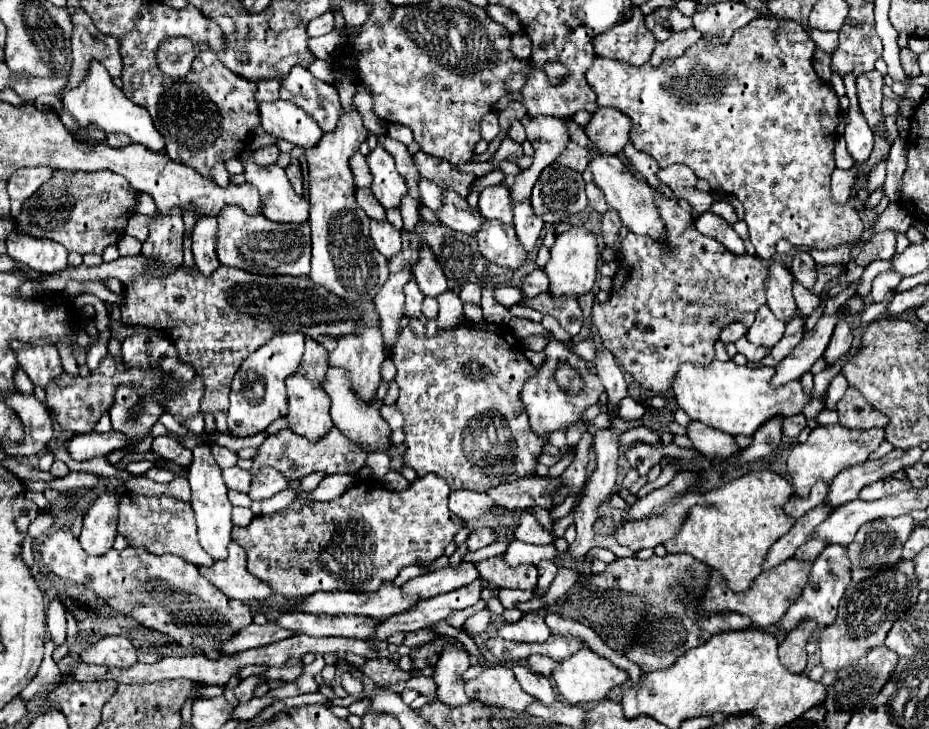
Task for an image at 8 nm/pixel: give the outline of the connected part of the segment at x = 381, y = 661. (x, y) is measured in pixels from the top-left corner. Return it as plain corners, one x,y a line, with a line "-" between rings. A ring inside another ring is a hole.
372,658
372,660
366,660
366,662
364,662
364,664
360,664
360,666
352,664
352,668
350,668
348,672
352,672
352,670
360,670
364,676
370,676
370,680
374,680
374,682
378,682
378,684
382,684
382,686
398,684
398,682
404,682
404,680
408,680
408,678
410,678
410,674
408,674
408,672
400,670
400,668
398,668
392,660
388,660
388,658

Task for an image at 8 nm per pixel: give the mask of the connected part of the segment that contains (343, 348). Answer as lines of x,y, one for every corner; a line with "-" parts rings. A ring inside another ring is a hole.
360,326
358,334
344,336
344,340
342,338
338,340
338,348
330,354
330,366
344,368
350,374
352,392
356,392
360,396
360,400
370,404
374,400
376,388
380,384
380,366
382,366
384,358
386,358
386,354
384,354
384,340
382,340
380,326
376,326
376,328

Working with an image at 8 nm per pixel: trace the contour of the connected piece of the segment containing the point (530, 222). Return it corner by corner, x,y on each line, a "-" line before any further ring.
524,200
518,204
512,202
512,208
514,208
514,228
518,234
518,240
524,244
526,250
534,250
534,244
544,228
544,222
538,220
538,216
534,216
530,208
530,200

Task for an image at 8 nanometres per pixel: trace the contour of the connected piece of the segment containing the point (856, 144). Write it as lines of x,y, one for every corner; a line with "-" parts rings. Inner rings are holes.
846,74
844,76
844,86
846,86
846,96
850,98
850,108
848,108
848,120
846,120
846,130
844,138
848,144
848,152
858,164
866,164
874,146
874,136
870,126
866,124
860,108
858,108
858,94
856,94
856,76

